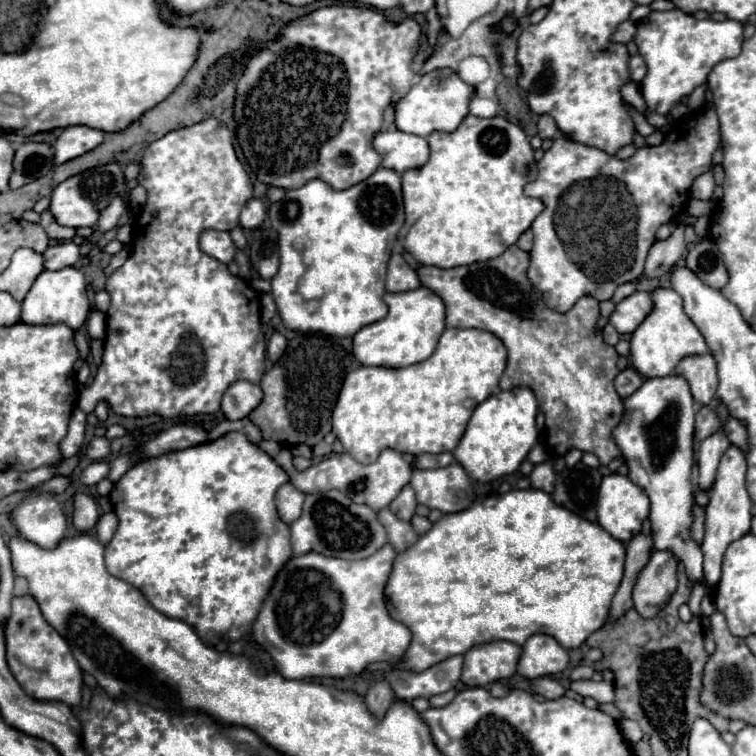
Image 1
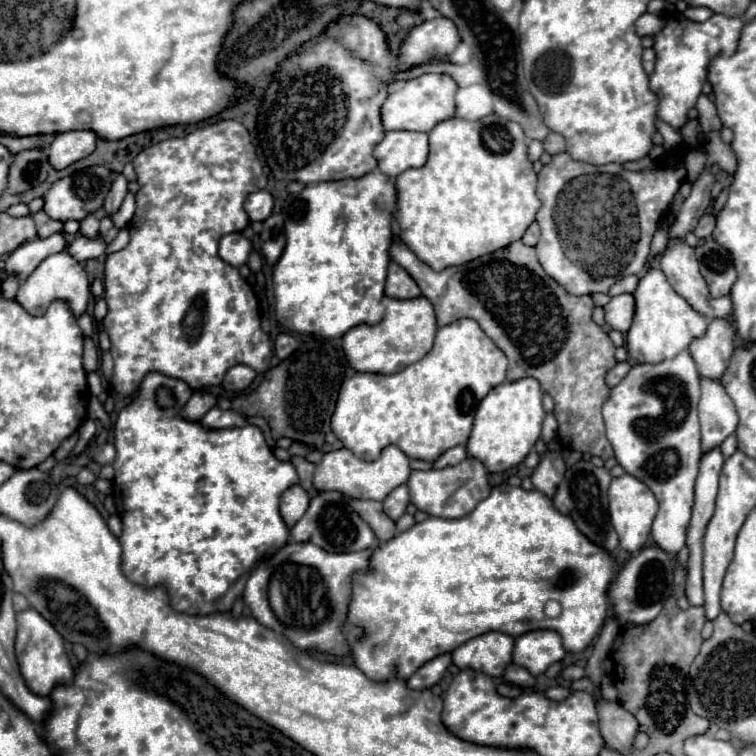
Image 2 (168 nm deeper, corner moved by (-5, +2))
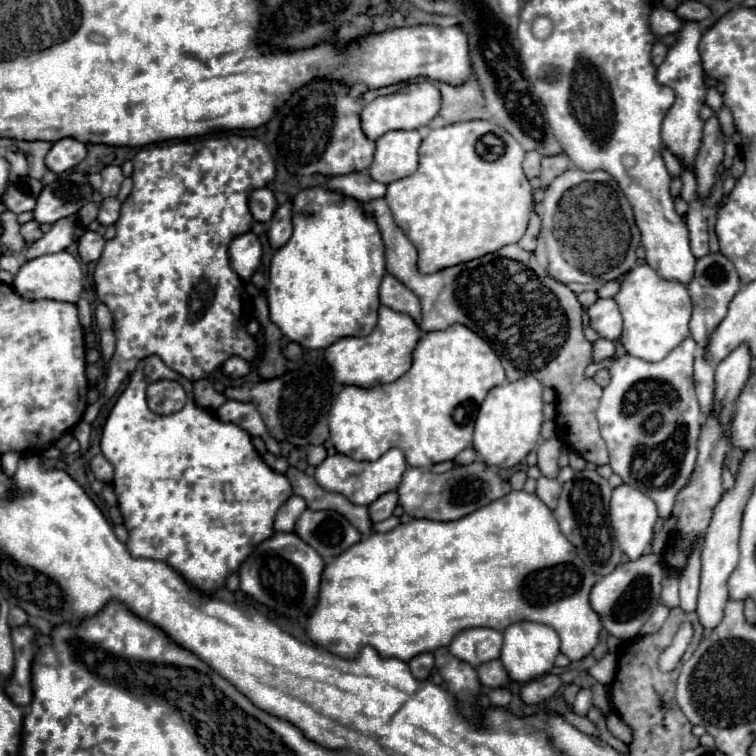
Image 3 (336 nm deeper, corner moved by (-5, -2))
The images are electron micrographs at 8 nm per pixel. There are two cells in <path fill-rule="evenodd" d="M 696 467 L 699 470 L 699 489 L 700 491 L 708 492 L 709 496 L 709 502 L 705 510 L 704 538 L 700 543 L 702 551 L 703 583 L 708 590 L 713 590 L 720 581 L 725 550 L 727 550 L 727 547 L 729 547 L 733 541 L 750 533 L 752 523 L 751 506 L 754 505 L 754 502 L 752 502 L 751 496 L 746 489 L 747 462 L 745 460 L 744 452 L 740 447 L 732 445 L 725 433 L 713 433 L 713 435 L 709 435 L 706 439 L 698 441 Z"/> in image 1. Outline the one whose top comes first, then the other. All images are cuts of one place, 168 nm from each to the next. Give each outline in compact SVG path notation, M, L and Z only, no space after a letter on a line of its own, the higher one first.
M723 432L713 433L706 439L698 441L696 467L699 470L698 484L700 491L710 492L712 485L714 485L721 456L731 445L732 443L729 442L727 435Z
M729 446L729 449L721 456L714 485L708 492L709 502L705 510L704 538L700 543L703 583L708 590L713 590L719 584L723 557L727 547L736 539L750 533L751 530L751 506L754 505L754 502L746 489L746 472L747 462L744 452L740 447Z

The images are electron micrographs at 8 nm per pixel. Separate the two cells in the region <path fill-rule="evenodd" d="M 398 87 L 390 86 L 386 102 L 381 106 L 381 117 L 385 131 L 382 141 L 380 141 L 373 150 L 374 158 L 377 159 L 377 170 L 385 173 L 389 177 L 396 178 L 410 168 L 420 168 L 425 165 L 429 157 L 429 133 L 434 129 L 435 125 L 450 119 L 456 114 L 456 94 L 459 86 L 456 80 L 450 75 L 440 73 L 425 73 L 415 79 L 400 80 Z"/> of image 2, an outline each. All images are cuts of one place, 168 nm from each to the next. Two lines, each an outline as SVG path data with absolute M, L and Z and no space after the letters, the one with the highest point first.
M425 73L415 79L400 80L398 87L390 86L386 102L381 106L385 131L408 130L429 134L435 125L456 114L456 94L459 86L450 75Z
M408 130L387 131L373 150L377 170L396 178L410 168L420 168L429 157L429 134Z

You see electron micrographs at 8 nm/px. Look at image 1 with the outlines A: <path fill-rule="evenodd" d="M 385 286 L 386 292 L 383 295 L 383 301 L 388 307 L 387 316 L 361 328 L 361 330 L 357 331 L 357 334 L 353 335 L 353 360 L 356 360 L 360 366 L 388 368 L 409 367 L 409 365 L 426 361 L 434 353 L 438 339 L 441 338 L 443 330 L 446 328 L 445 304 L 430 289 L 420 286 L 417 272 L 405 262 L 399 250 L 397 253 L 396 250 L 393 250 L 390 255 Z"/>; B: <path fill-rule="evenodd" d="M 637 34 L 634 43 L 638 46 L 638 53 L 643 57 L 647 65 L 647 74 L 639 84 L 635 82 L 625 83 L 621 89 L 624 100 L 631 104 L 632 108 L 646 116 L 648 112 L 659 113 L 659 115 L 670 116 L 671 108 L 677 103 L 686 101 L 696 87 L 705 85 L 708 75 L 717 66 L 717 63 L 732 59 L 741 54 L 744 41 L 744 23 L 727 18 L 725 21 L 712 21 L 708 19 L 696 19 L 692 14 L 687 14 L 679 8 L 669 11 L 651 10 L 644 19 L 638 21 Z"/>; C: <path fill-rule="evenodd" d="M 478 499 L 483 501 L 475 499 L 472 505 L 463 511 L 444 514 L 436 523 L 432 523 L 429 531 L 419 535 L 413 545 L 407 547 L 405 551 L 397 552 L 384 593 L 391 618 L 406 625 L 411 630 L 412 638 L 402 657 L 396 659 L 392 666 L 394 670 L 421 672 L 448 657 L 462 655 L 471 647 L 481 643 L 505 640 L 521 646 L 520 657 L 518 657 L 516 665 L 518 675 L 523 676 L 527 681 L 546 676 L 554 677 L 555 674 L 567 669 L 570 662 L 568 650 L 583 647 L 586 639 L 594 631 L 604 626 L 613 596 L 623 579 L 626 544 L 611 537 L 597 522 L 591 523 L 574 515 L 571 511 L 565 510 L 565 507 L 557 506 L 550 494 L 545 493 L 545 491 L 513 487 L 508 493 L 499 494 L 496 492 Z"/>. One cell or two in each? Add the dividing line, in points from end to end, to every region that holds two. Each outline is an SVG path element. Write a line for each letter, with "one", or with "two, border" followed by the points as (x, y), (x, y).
A: two, border (419, 287), (400, 292), (386, 292)
B: two, border (638, 84), (639, 92), (648, 111)
C: two, border (522, 646), (522, 643), (532, 634), (544, 633), (550, 634), (568, 649)

